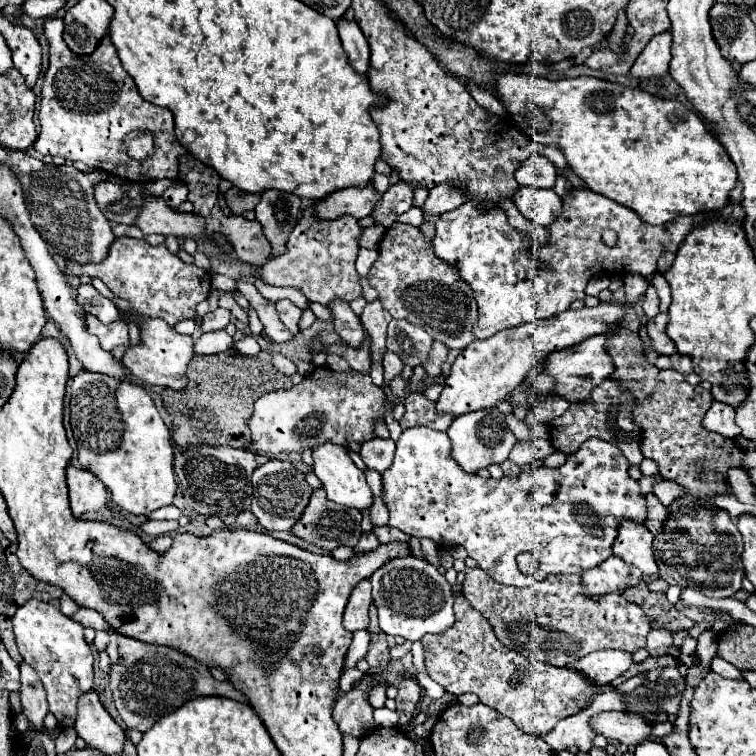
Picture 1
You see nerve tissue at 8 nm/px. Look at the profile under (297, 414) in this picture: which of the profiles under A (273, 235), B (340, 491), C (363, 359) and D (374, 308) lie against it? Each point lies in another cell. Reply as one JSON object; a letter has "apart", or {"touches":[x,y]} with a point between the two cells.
{"A":"apart","B":{"touches":[332,442]},"C":{"touches":[358,371]},"D":{"touches":[374,381]}}

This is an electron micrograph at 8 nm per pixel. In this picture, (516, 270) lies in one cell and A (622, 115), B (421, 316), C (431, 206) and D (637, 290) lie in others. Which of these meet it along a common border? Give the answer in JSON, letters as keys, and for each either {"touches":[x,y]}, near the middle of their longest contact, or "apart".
{"A":{"touches":[634,210]},"B":{"touches":[463,281]},"C":{"touches":[454,209]},"D":{"touches":[636,274]}}

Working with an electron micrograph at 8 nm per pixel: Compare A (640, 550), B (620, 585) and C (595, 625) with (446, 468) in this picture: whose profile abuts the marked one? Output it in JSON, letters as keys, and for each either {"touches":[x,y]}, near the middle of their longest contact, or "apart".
{"A":{"touches":[618,530]},"B":{"touches":[597,566]},"C":{"touches":[524,586]}}

